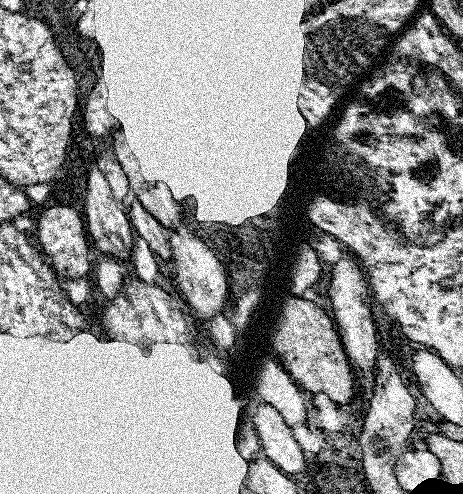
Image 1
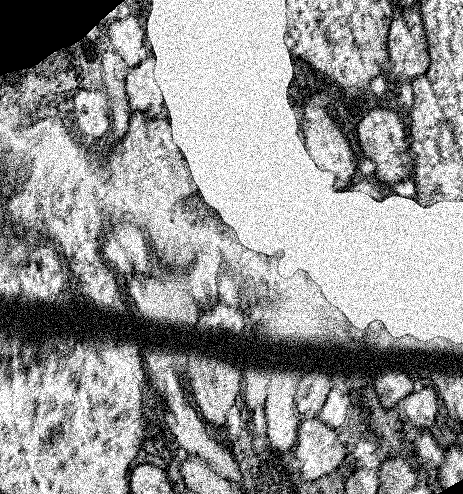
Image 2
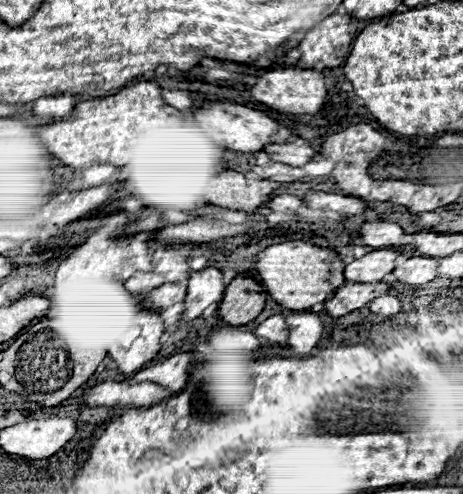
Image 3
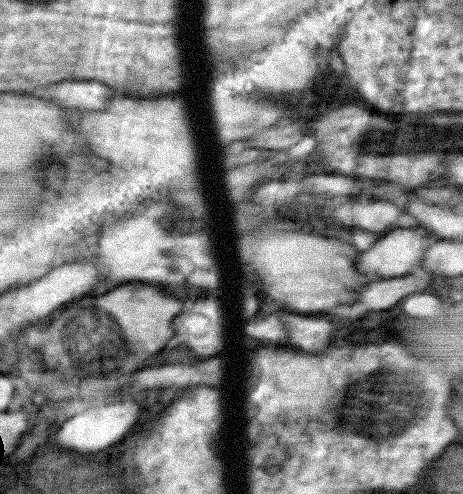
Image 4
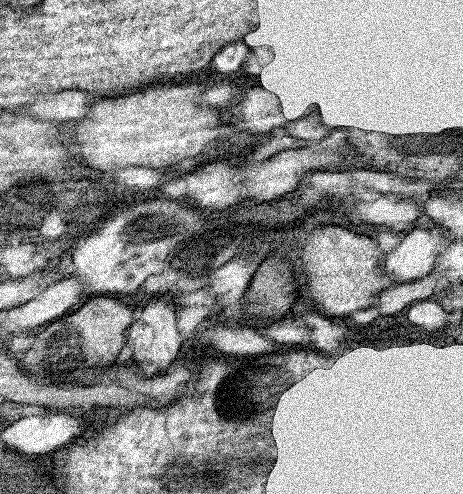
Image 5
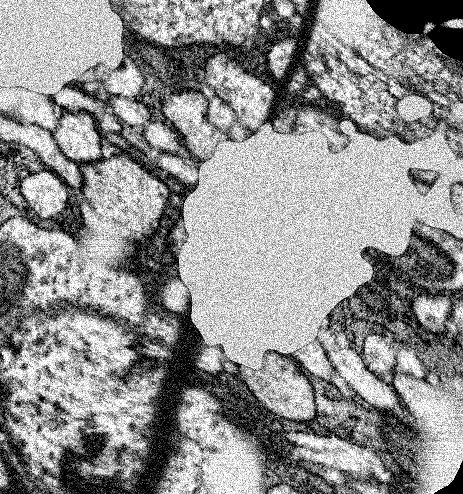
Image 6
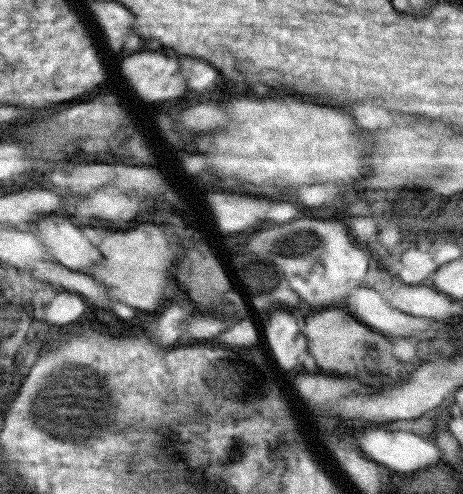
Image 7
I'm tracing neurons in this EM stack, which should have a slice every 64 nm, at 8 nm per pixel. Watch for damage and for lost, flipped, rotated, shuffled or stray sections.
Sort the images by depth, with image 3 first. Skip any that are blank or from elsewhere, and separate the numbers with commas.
3, 4, 5, 7, 1, 2, 6

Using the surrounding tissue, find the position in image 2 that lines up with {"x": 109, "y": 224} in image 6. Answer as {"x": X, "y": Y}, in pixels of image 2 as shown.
{"x": 128, "y": 175}

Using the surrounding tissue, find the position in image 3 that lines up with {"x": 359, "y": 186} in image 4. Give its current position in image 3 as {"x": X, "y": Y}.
{"x": 374, "y": 208}

